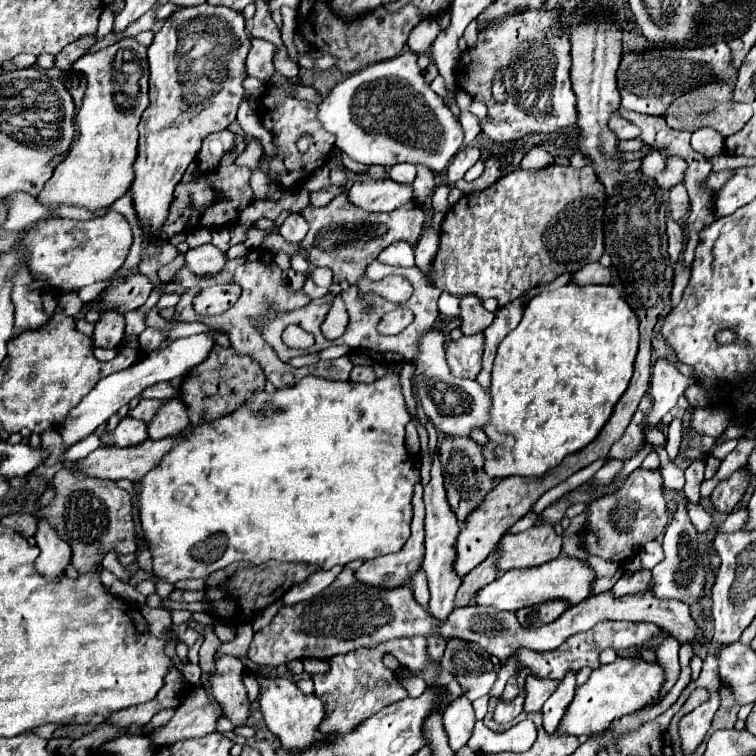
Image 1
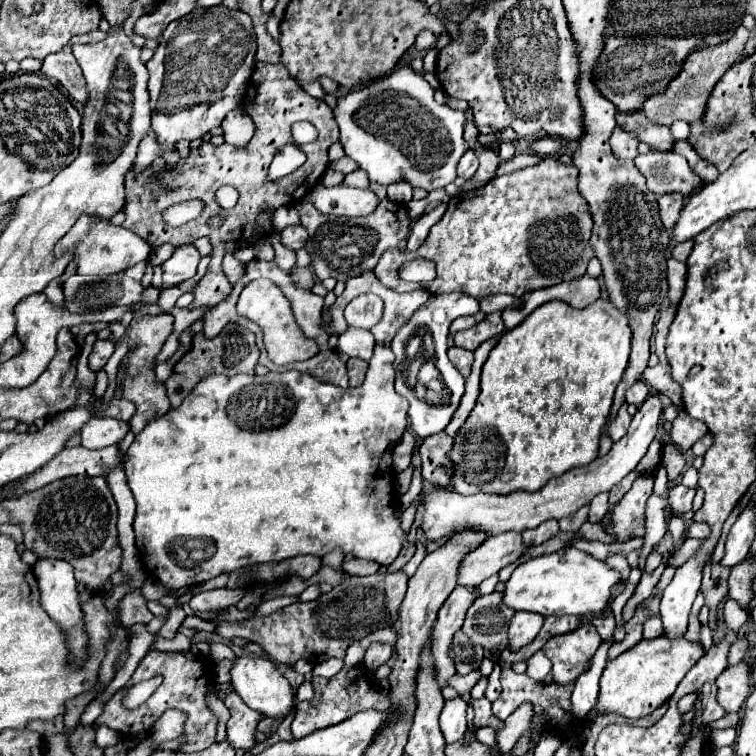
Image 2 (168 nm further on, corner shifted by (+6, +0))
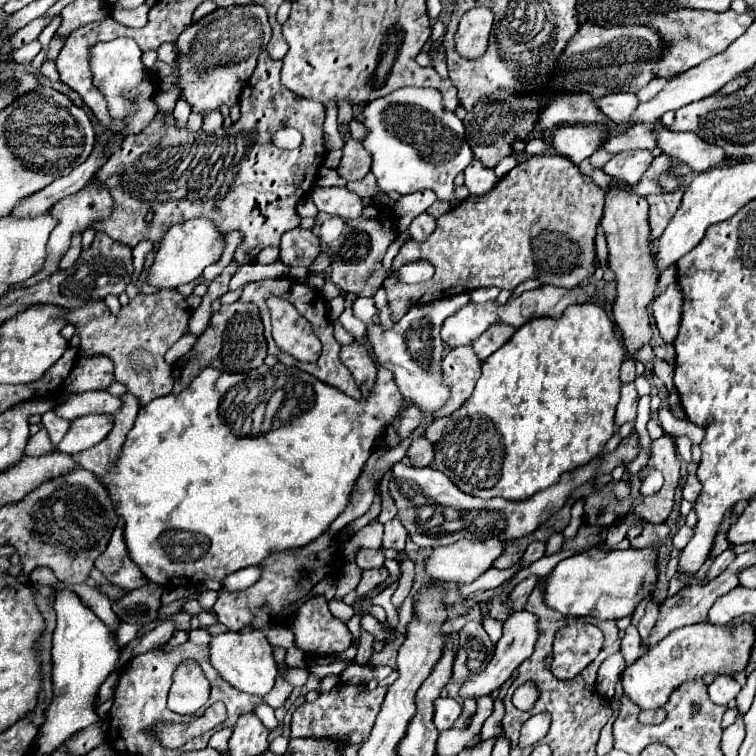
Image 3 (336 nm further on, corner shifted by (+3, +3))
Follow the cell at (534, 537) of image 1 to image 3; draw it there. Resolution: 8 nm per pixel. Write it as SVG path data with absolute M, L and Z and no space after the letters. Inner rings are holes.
M485 538L485 540L459 540L449 546L437 546L433 548L431 556L425 562L425 570L431 576L431 580L437 582L459 582L459 584L471 584L477 580L483 572L487 572L493 562L505 552L507 542L501 538Z

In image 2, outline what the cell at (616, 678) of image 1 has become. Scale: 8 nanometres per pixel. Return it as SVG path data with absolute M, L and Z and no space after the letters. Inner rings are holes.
M656 637L652 641L640 641L636 647L608 661L600 679L600 697L592 713L618 713L628 719L640 719L658 709L676 691L684 675L696 665L704 655L700 643L668 637Z

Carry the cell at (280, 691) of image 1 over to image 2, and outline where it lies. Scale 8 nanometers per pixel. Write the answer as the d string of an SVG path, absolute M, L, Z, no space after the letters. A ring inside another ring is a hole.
M250 655L238 657L234 659L230 675L232 675L232 687L238 693L238 697L244 699L248 707L260 711L262 715L280 717L280 715L288 715L294 709L294 691L288 679L280 673L280 669L270 659L250 657Z

